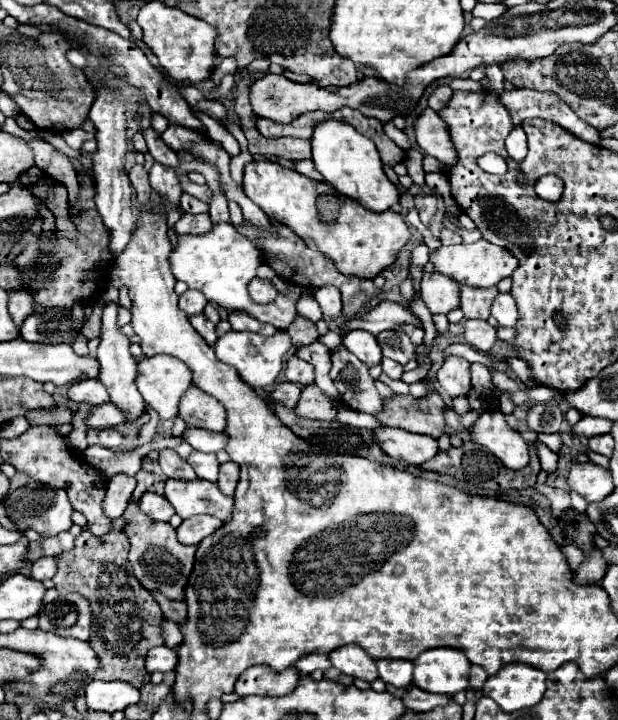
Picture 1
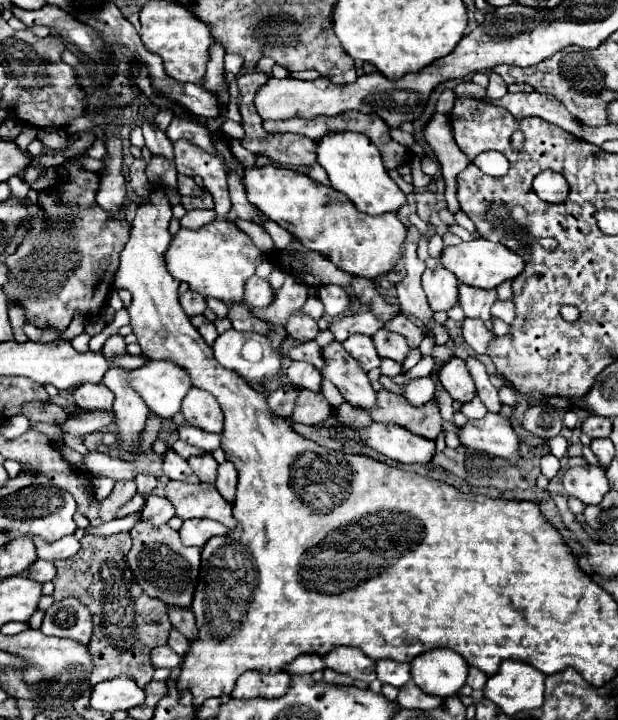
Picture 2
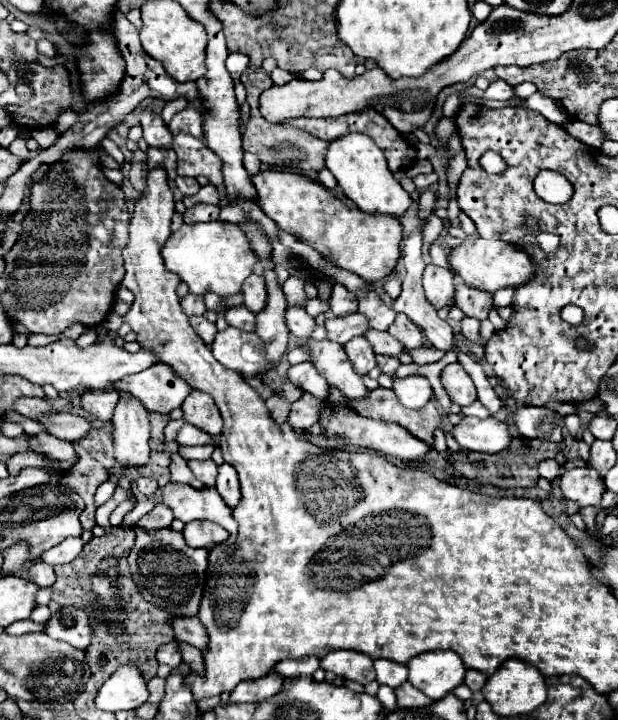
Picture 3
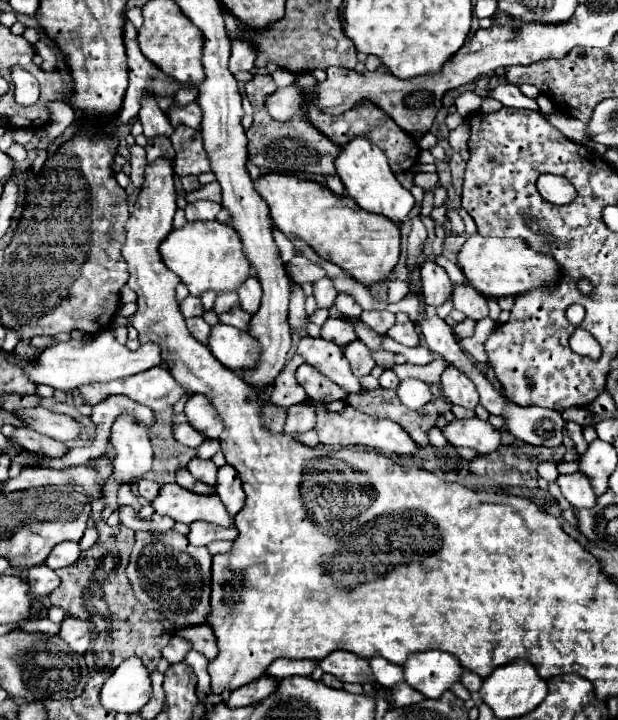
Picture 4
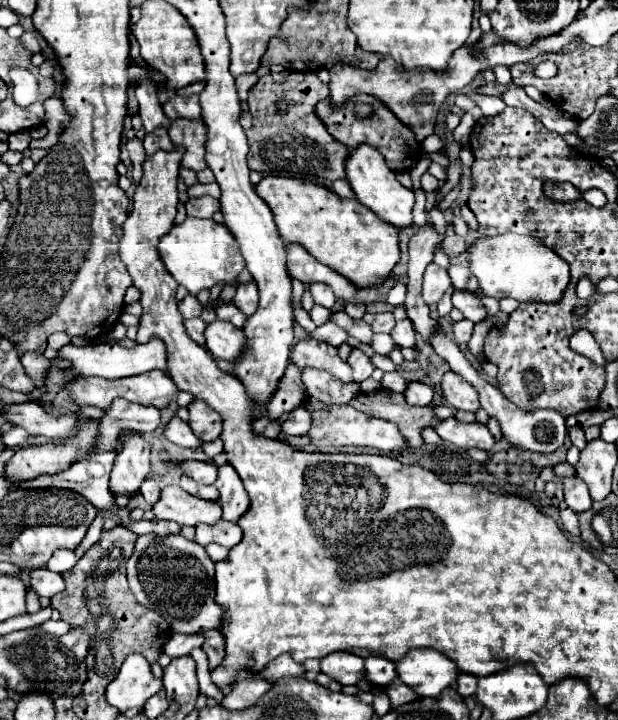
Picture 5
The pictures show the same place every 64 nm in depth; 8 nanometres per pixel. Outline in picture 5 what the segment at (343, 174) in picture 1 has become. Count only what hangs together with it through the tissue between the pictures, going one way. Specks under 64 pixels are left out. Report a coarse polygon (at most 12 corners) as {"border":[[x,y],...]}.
{"border":[[358,144],[344,160],[356,200],[384,222],[412,226],[414,192],[380,150]]}

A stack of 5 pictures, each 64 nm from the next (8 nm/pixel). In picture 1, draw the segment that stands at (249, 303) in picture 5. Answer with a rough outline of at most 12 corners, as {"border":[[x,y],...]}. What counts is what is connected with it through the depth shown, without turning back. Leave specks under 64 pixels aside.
{"border":[[254,278],[250,298],[268,304],[278,296],[272,280]]}

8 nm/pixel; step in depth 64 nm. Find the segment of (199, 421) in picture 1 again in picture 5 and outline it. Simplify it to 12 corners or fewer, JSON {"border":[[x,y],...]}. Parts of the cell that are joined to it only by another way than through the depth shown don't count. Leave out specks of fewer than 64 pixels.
{"border":[[204,400],[188,404],[188,424],[202,442],[220,436],[222,418]]}

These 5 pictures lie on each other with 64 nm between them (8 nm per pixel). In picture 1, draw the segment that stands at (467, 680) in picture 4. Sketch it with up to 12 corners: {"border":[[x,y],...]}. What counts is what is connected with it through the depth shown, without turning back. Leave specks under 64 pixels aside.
{"border":[[480,666],[470,670],[470,686],[480,690],[488,674]]}

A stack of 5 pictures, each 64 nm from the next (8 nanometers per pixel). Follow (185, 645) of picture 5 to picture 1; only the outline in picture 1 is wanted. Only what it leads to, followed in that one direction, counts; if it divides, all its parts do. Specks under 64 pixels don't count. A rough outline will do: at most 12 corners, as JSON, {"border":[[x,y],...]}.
{"border":[[168,646],[152,648],[146,656],[146,670],[170,672],[178,656]]}

